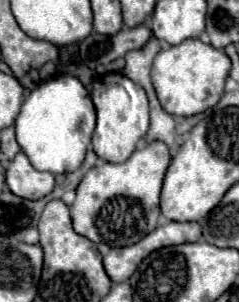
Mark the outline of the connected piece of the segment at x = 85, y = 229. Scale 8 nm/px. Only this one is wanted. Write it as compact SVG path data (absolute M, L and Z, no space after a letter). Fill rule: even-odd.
M151 142L141 150L135 150L131 154L131 158L123 164L111 164L111 162L99 162L97 166L93 166L83 180L79 182L77 188L77 198L71 206L71 220L73 220L73 228L77 234L89 238L91 242L99 244L105 242L107 246L131 246L135 242L139 242L141 238L145 238L149 232L153 232L153 228L157 226L157 218L159 218L159 192L161 192L161 184L163 184L163 176L165 170L171 162L169 156L169 148L161 142Z

